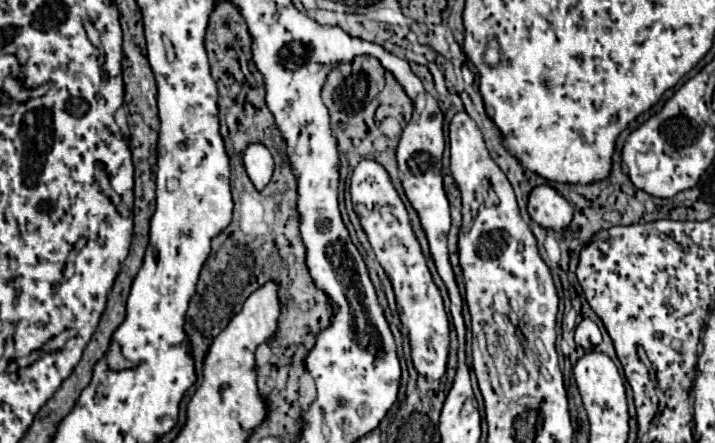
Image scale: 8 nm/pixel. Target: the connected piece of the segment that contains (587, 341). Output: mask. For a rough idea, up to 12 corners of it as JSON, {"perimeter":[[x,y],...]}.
{"perimeter":[[582,320],[576,326],[576,344],[594,348],[602,342],[596,322]]}

